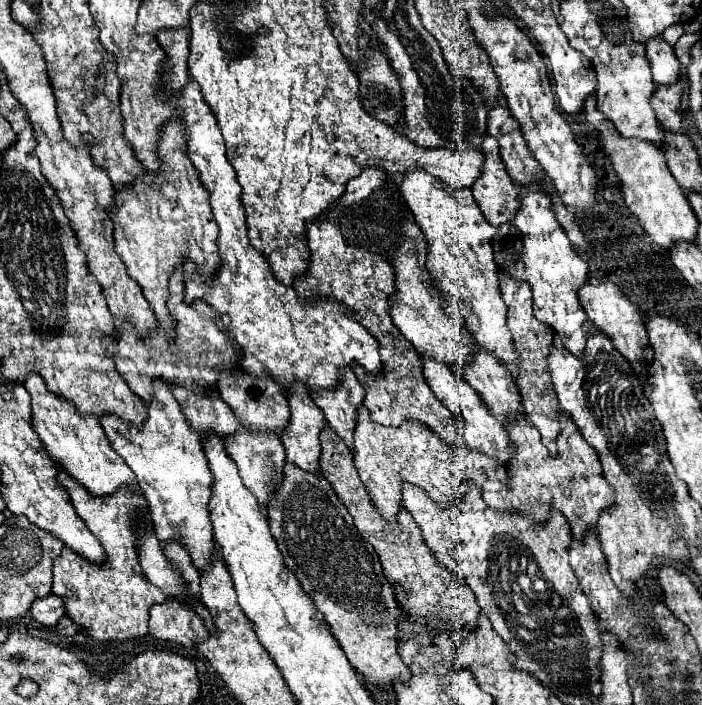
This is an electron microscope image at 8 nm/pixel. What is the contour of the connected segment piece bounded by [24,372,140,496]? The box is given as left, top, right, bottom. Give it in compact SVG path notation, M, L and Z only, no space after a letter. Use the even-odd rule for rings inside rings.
M30 372L24 386L32 396L32 426L54 462L62 464L66 472L82 486L86 486L86 490L94 496L110 494L122 484L132 484L134 490L140 492L134 472L126 466L126 462L122 462L122 458L118 458L94 414L80 414L70 400L50 392L44 378L36 372Z

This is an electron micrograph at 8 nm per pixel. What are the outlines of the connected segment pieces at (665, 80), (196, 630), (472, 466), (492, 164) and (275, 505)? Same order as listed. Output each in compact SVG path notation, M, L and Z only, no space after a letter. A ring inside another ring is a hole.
M662 34L652 36L646 40L646 58L652 68L654 82L658 84L672 84L678 80L680 62L674 54L674 48L664 40Z
M166 598L164 604L150 608L148 632L160 640L172 640L182 646L194 646L208 638L204 620L176 598Z
M360 404L356 412L354 464L372 496L374 506L390 522L394 522L394 516L402 506L400 478L422 486L440 506L446 506L452 500L458 502L460 496L466 492L466 480L474 480L478 486L482 486L486 480L506 482L508 478L506 468L494 458L470 450L468 446L450 448L438 434L434 434L434 430L418 420L406 420L398 428L388 428L372 422L370 410L364 404Z
M484 134L480 150L484 162L480 176L472 184L472 194L484 218L492 226L500 226L502 222L508 222L518 208L518 186L512 184L506 174L506 168L502 166L502 160L498 158L496 138Z
M286 462L282 480L270 494L266 512L286 566L324 614L332 636L346 652L350 664L376 686L408 680L410 670L398 654L396 636L402 612L396 604L394 588L384 576L374 548L358 536L354 518L342 506L332 484L322 474Z

